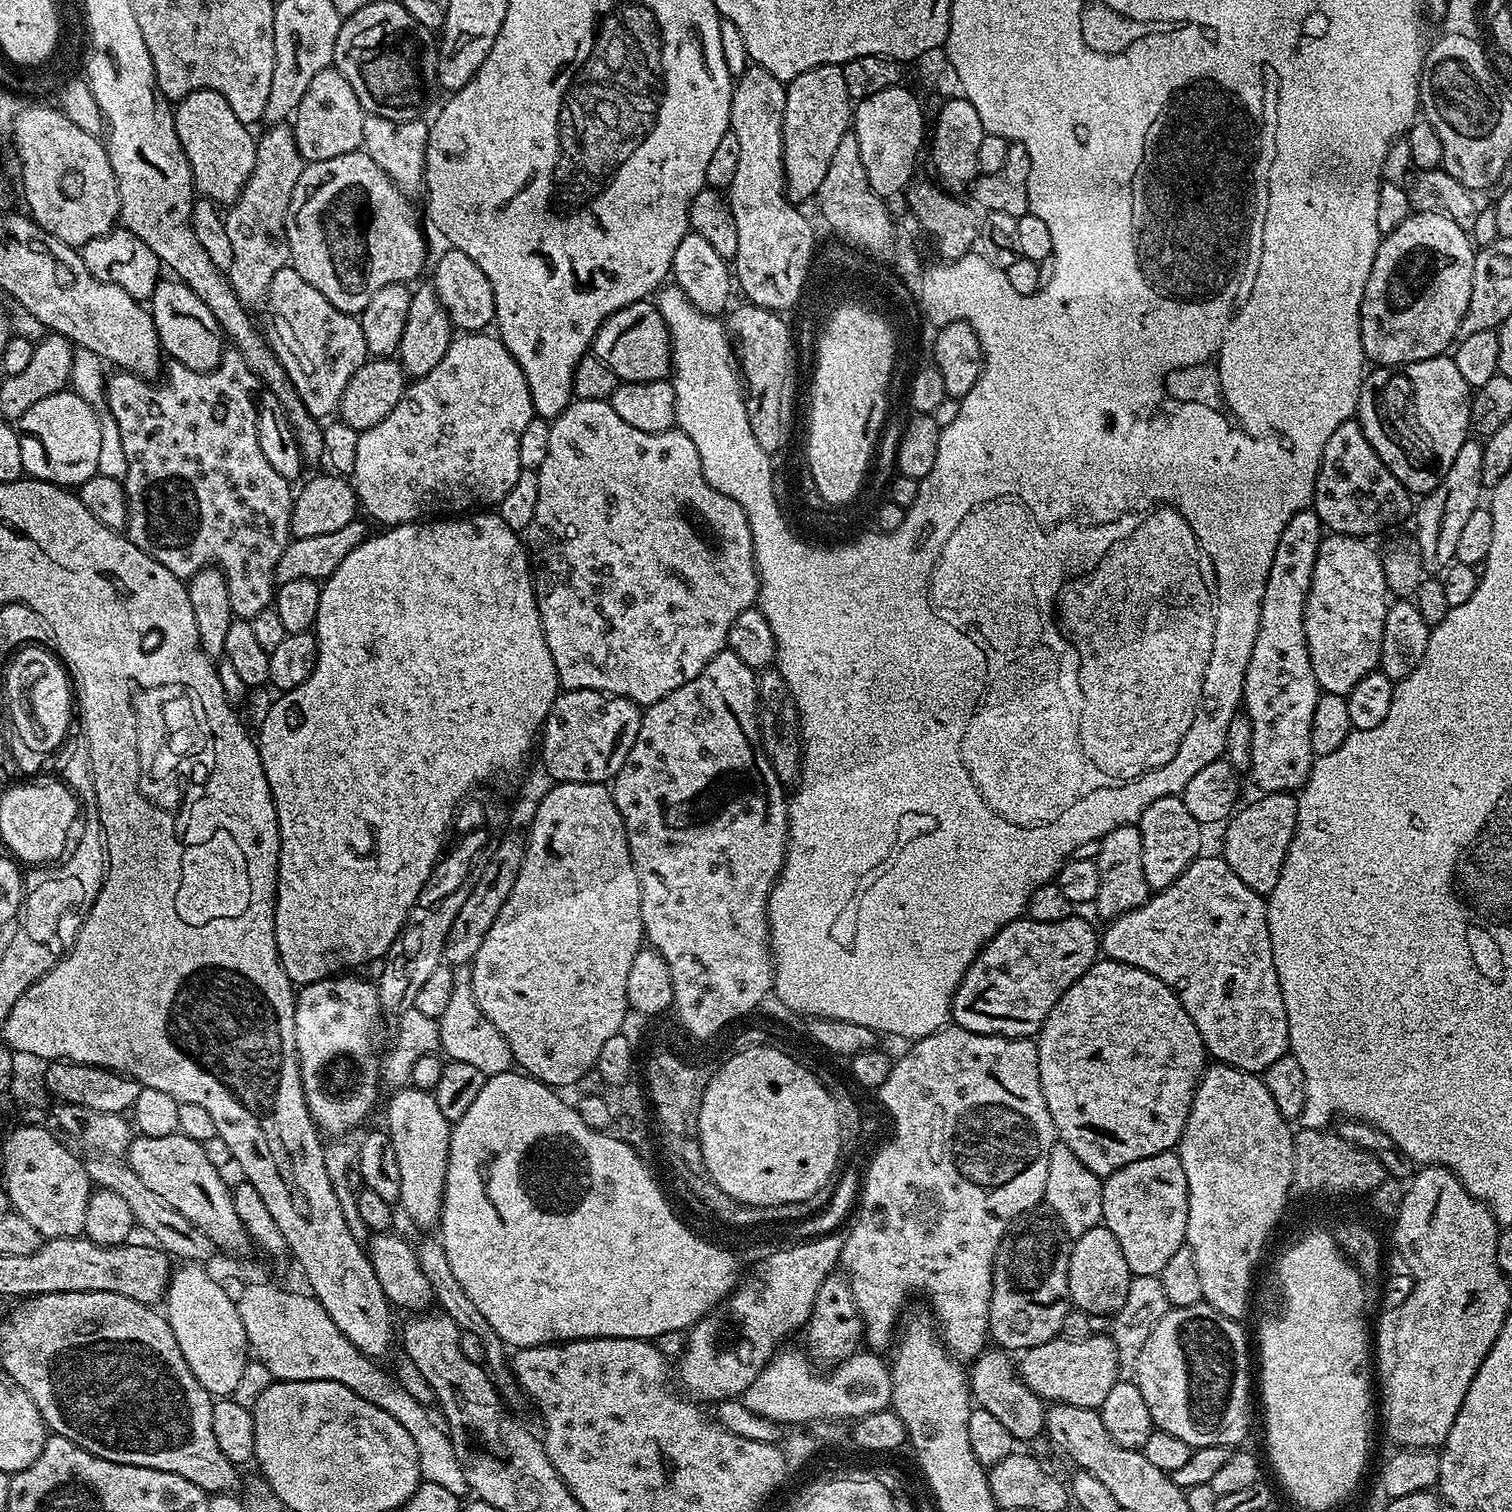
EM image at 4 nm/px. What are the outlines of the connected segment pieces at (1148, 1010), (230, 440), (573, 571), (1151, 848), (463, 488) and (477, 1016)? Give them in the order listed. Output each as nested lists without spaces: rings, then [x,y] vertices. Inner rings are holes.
[[[1097,959],[1096,963],[1090,966],[1090,970],[1086,970],[1086,974],[1075,980],[1066,990],[1066,994],[1062,994],[1058,1002],[1054,1002],[1054,1010],[1050,1010],[1046,1022],[1039,1030],[1036,1049],[1042,1094],[1046,1098],[1046,1106],[1056,1127],[1059,1143],[1070,1146],[1070,1150],[1074,1150],[1078,1162],[1082,1162],[1086,1170],[1103,1178],[1114,1174],[1114,1170],[1122,1170],[1122,1166],[1130,1166],[1130,1162],[1138,1162],[1138,1158],[1150,1158],[1154,1154],[1170,1152],[1179,1145],[1180,1135],[1186,1126],[1186,1118],[1190,1114],[1192,1099],[1200,1084],[1200,1077],[1204,1074],[1206,1053],[1202,1038],[1198,1034],[1198,1026],[1190,1022],[1190,1014],[1186,1014],[1182,1002],[1178,1002],[1178,998],[1172,993],[1170,986],[1166,986],[1166,982],[1162,982],[1146,970],[1138,970],[1134,966],[1123,964],[1121,960]]]
[[[226,354],[220,360],[220,364],[209,372],[190,370],[186,366],[172,362],[167,365],[159,382],[144,380],[141,376],[135,376],[129,372],[113,371],[107,377],[104,389],[104,402],[106,411],[118,422],[118,434],[122,437],[122,450],[126,454],[126,478],[124,485],[124,497],[128,503],[128,523],[126,535],[138,550],[150,554],[170,574],[174,574],[179,580],[187,581],[196,572],[209,566],[215,566],[226,578],[226,586],[230,590],[230,606],[233,617],[251,621],[262,610],[273,607],[274,597],[278,583],[274,577],[278,560],[286,551],[292,531],[292,501],[294,499],[293,485],[282,474],[277,474],[266,462],[262,455],[262,446],[258,446],[258,422],[256,421],[256,405],[258,403],[258,381],[255,372],[242,357],[235,354]]]
[[[573,399],[568,408],[550,423],[550,443],[536,477],[538,507],[526,533],[526,551],[530,557],[532,586],[536,589],[536,605],[546,634],[546,646],[550,646],[550,658],[554,658],[561,689],[598,690],[647,706],[666,698],[666,694],[678,690],[678,686],[686,686],[690,678],[698,678],[710,658],[725,651],[728,631],[734,626],[738,614],[757,603],[760,574],[756,571],[754,542],[746,512],[734,498],[726,498],[726,494],[714,490],[714,486],[706,482],[694,442],[679,430],[658,434],[634,430],[634,426],[622,422],[622,418],[614,414],[609,401]]]
[[[1180,796],[1158,798],[1142,810],[1142,818],[1138,825],[1142,834],[1142,871],[1146,873],[1146,886],[1153,893],[1161,892],[1170,886],[1201,855],[1200,832],[1202,826],[1186,810]]]
[[[487,331],[469,332],[453,338],[442,362],[438,362],[438,366],[434,366],[434,370],[430,370],[430,374],[413,379],[405,387],[404,396],[386,418],[382,418],[373,428],[360,432],[358,455],[354,461],[350,483],[356,490],[359,507],[363,511],[365,508],[380,523],[380,526],[410,524],[423,521],[425,518],[436,518],[441,514],[468,514],[473,510],[488,510],[499,505],[500,500],[506,498],[510,486],[514,486],[514,482],[518,482],[518,474],[521,470],[518,462],[518,442],[522,438],[522,430],[526,430],[526,422],[530,422],[534,415],[530,386],[526,382],[526,374],[522,374],[522,366],[518,366],[518,362],[514,362],[510,350],[506,350],[499,335],[488,335]]]
[[[459,964],[453,967],[452,977],[454,978],[453,993],[446,1004],[443,1014],[437,1021],[439,1026],[439,1038],[441,1051],[451,1061],[469,1063],[477,1067],[484,1076],[497,1076],[500,1073],[509,1071],[514,1064],[506,1040],[499,1034],[498,1028],[484,1014],[476,1002],[472,992],[473,972],[469,964]]]

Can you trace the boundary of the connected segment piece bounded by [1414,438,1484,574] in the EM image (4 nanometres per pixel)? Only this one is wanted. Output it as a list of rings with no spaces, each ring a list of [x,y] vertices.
[[[1469,438],[1462,446],[1462,450],[1458,450],[1458,455],[1450,465],[1450,470],[1446,470],[1442,482],[1438,482],[1436,489],[1427,493],[1421,499],[1424,501],[1421,504],[1419,501],[1415,509],[1414,516],[1420,520],[1440,520],[1440,525],[1436,528],[1436,541],[1433,542],[1432,549],[1428,548],[1426,552],[1426,568],[1429,573],[1439,573],[1455,561],[1464,525],[1469,520],[1470,514],[1474,514],[1474,510],[1481,507],[1483,449],[1484,445],[1479,439]]]

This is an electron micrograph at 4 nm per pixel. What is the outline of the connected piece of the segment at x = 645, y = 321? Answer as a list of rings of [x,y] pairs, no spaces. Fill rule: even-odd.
[[[648,298],[622,306],[622,310],[610,314],[592,339],[591,351],[599,360],[606,362],[610,370],[614,370],[620,382],[666,380],[672,371],[672,339],[662,314]]]

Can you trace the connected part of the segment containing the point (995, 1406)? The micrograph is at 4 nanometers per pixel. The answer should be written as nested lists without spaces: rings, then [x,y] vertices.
[[[992,1346],[980,1353],[970,1364],[968,1387],[973,1401],[982,1410],[987,1410],[994,1418],[998,1418],[1005,1430],[1010,1430],[1013,1441],[1032,1440],[1036,1435],[1045,1431],[1044,1414],[1045,1401],[1035,1396],[1014,1371],[1014,1364],[1010,1361],[1009,1353],[999,1347]]]

